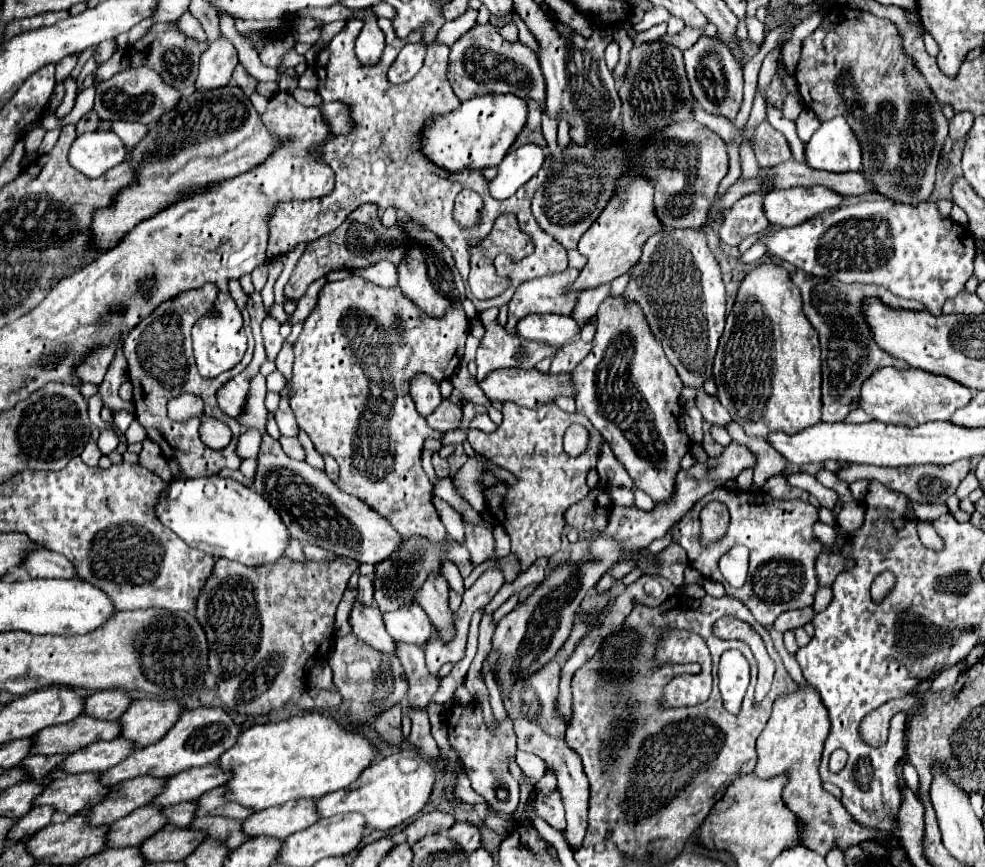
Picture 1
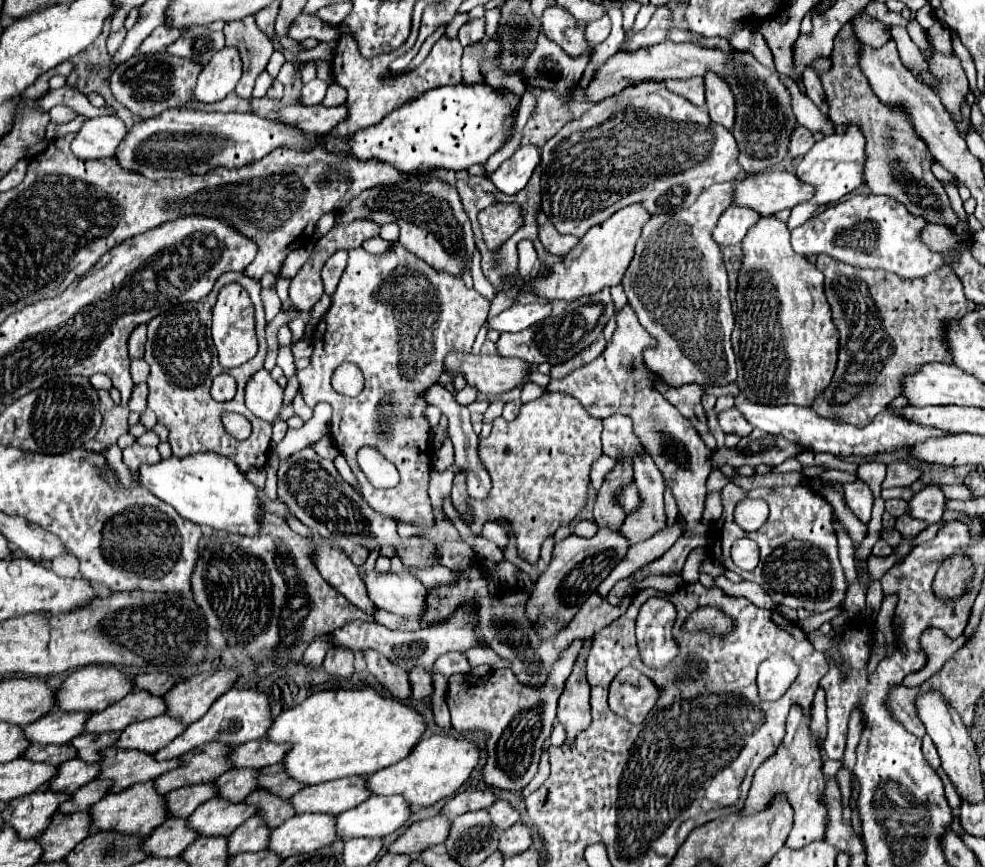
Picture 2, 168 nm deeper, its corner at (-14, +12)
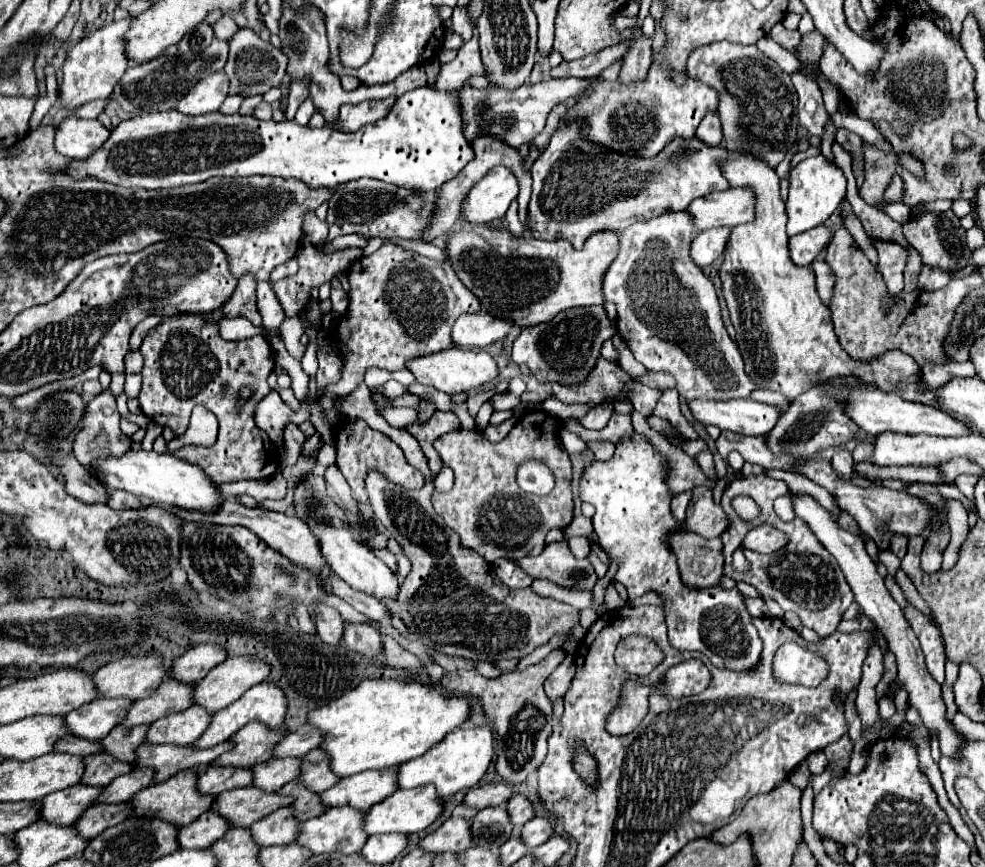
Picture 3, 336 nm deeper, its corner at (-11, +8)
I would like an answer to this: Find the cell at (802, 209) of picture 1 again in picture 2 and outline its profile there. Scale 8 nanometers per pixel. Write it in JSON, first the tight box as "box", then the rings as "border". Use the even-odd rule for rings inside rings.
{"box":[732,167,814,217],"border":[[[774,167],[766,173],[746,175],[738,185],[734,185],[732,205],[748,207],[766,217],[782,209],[792,209],[810,199],[812,193],[814,189],[802,183],[796,175]]]}

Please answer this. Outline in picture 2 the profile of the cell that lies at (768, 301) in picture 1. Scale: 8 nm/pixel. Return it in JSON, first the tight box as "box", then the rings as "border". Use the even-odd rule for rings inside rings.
{"box":[732,217,838,407],"border":[[[760,217],[760,221],[754,227],[750,227],[746,237],[742,239],[742,253],[744,255],[742,255],[742,265],[740,265],[740,273],[738,273],[738,289],[736,289],[736,315],[734,315],[736,327],[732,333],[732,345],[734,345],[734,353],[736,353],[736,363],[738,363],[738,381],[736,383],[742,391],[742,395],[754,403],[762,403],[762,405],[792,403],[792,405],[800,405],[800,407],[810,407],[812,401],[830,385],[834,369],[836,369],[836,361],[838,361],[838,329],[834,327],[832,311],[830,311],[830,305],[824,295],[824,275],[816,269],[816,265],[810,259],[796,255],[792,251],[790,229],[786,227],[784,221],[780,221],[776,217]]]}

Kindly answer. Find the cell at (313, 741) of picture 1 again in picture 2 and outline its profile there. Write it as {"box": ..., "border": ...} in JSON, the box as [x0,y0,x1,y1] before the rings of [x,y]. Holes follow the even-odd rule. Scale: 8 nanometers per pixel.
{"box":[266,687,426,785],"border":[[[362,687],[362,689],[320,691],[310,695],[304,703],[280,713],[266,737],[276,743],[290,741],[294,747],[284,757],[286,771],[296,781],[316,785],[352,775],[372,775],[388,765],[394,765],[406,755],[410,755],[410,751],[416,747],[424,731],[426,731],[426,721],[414,707],[394,697],[384,697],[374,687]]]}

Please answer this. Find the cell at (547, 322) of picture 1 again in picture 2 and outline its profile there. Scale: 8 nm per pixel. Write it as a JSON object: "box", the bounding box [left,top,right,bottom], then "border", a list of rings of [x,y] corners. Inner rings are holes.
{"box":[484,301,552,333],"border":[[[532,301],[532,303],[514,303],[510,309],[502,311],[498,317],[486,319],[484,325],[488,327],[488,331],[498,331],[498,333],[516,333],[522,331],[530,325],[534,325],[536,321],[542,321],[544,317],[548,317],[552,311],[552,307],[544,301]]]}

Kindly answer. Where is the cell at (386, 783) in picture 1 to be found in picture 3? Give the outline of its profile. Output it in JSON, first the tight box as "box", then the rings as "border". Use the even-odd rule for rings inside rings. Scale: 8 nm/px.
{"box":[397,727,493,797],"border":[[[471,727],[451,731],[443,743],[439,741],[431,751],[423,753],[419,759],[411,759],[411,763],[403,763],[397,769],[397,787],[399,789],[415,789],[423,785],[433,785],[439,797],[449,797],[461,789],[471,789],[487,771],[493,759],[493,733],[489,727]]]}

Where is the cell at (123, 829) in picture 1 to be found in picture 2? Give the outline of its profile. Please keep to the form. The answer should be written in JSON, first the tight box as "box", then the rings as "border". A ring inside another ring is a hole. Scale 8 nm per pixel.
{"box":[166,781,218,819],"border":[[[208,781],[208,783],[188,785],[188,787],[170,791],[166,795],[166,805],[168,805],[168,811],[172,817],[188,819],[200,803],[206,803],[206,801],[214,799],[216,795],[218,795],[218,787],[214,787],[214,781]]]}

